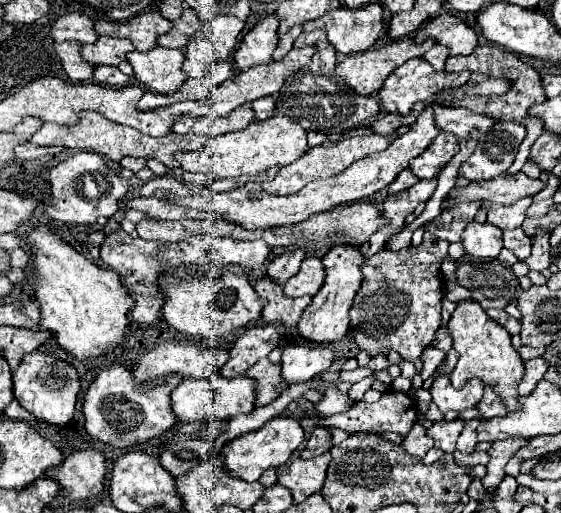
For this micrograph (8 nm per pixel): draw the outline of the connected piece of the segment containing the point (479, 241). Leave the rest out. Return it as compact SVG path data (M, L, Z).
M471 222L463 230L463 248L471 258L497 258L503 248L501 228L485 222Z

